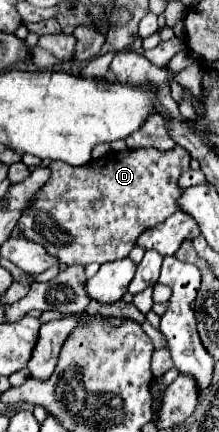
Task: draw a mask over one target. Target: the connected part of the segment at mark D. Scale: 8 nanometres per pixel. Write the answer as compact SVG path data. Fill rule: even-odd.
M175 146L169 152L157 152L157 148L139 148L139 150L123 150L109 152L105 158L91 160L83 166L69 166L61 162L51 162L47 168L51 170L45 188L33 196L33 204L25 208L19 220L19 232L45 246L45 250L59 258L61 264L105 264L111 260L119 260L129 256L133 246L137 244L137 236L145 232L145 228L153 228L161 220L167 220L173 212L179 210L177 200L185 192L179 186L179 176L187 170L187 160L191 160L189 152L181 146Z

